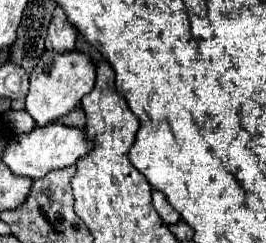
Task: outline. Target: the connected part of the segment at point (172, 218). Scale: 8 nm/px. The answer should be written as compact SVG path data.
M152 190L152 204L156 208L156 212L162 216L162 220L170 226L170 224L176 224L180 220L180 214L168 204L168 200L164 198L164 194L160 194L158 190Z

